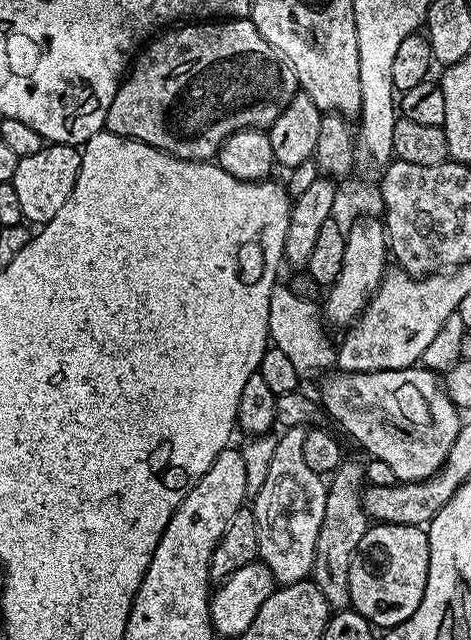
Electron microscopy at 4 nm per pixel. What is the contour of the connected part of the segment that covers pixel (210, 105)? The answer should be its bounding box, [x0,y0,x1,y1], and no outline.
[105,17,299,161]

